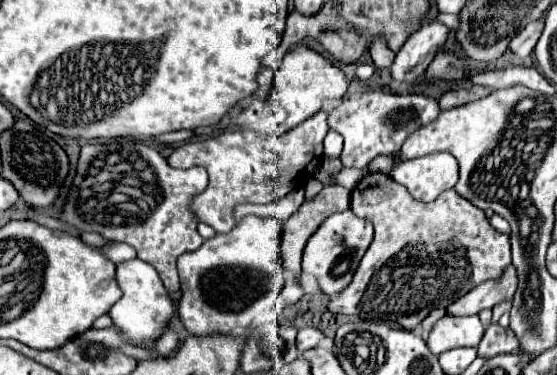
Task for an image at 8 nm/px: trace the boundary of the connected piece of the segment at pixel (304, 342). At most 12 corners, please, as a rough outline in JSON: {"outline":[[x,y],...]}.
{"outline":[[312,327],[298,329],[296,347],[306,351],[322,341],[322,333]]}

